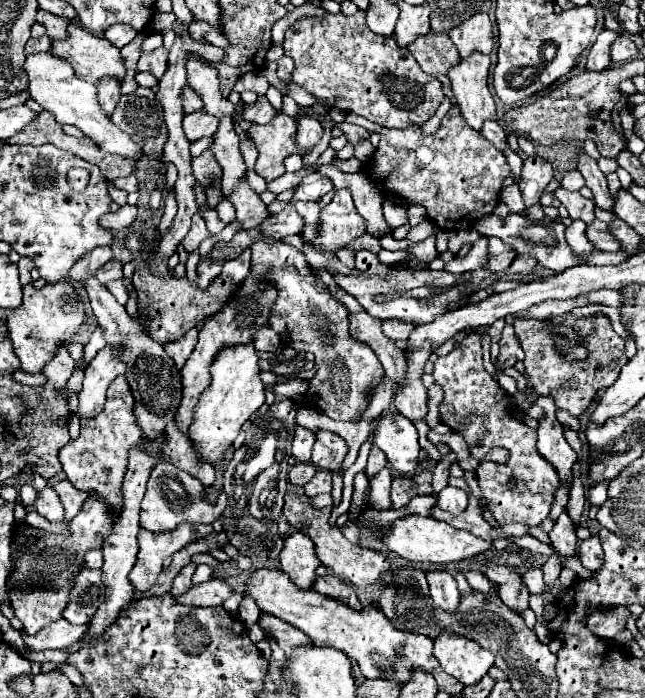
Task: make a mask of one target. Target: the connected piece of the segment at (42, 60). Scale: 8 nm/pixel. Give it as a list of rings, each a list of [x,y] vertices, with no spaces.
[[[42,52],[42,54],[28,56],[24,62],[24,68],[26,68],[28,78],[30,78],[30,86],[28,86],[30,96],[44,110],[50,110],[58,124],[72,124],[72,126],[80,128],[100,150],[104,150],[108,154],[118,154],[122,158],[132,160],[134,164],[140,160],[142,146],[136,144],[126,132],[122,132],[110,120],[110,116],[100,108],[100,104],[96,100],[96,86],[80,80],[72,72],[72,66],[68,62],[56,60],[56,56],[52,56],[50,52]]]

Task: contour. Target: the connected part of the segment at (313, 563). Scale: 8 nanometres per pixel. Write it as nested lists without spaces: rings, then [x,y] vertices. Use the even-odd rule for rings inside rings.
[[[294,532],[290,538],[286,538],[280,552],[280,566],[298,588],[312,588],[316,582],[316,568],[320,566],[320,560],[316,560],[312,548],[312,540],[300,532]]]

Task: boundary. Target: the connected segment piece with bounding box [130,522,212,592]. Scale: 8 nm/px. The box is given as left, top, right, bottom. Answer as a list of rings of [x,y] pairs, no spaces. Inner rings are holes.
[[[182,522],[172,532],[164,532],[164,534],[154,534],[140,528],[138,562],[132,568],[132,576],[130,576],[136,592],[144,592],[152,588],[158,574],[162,572],[162,562],[166,556],[176,554],[190,542],[198,542],[200,538],[206,538],[210,532],[212,526],[190,524],[190,522]]]

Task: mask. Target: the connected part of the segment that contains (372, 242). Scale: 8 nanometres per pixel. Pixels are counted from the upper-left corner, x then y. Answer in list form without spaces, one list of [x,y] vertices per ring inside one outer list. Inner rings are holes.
[[[364,234],[364,236],[356,238],[356,240],[352,240],[352,244],[350,244],[348,248],[354,250],[354,252],[358,252],[358,250],[362,248],[362,250],[370,250],[370,252],[378,254],[378,252],[380,252],[380,240],[376,240],[376,238],[370,236],[370,234]]]

